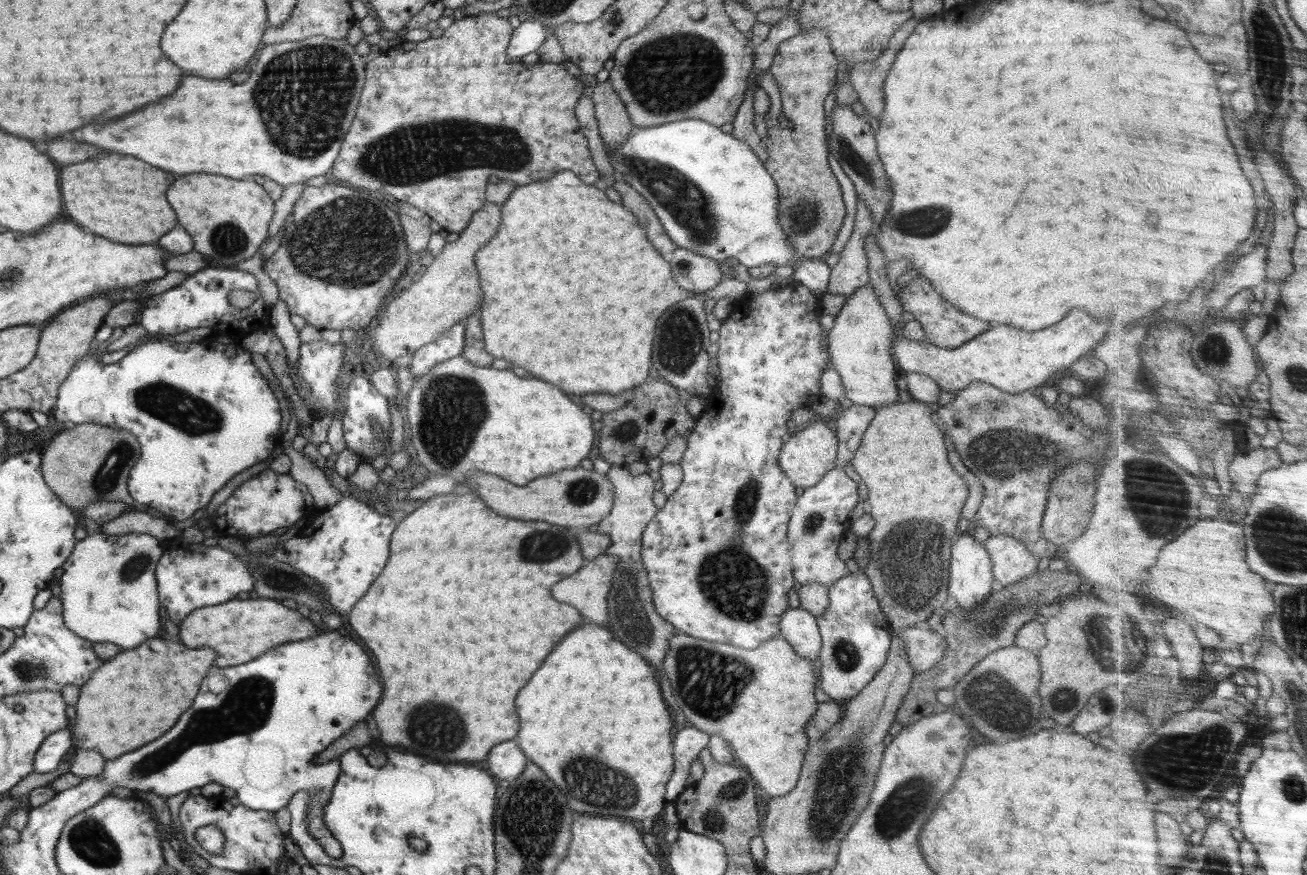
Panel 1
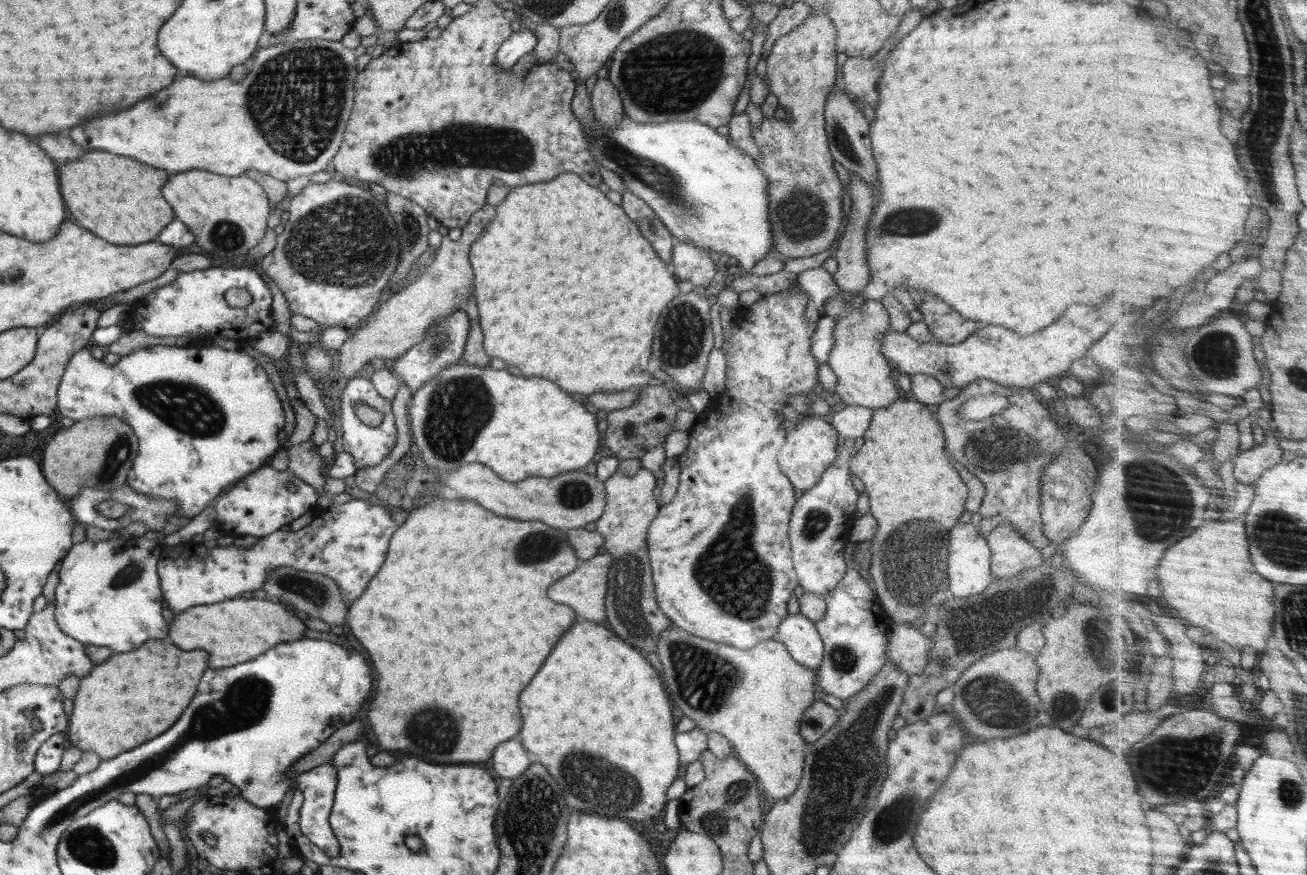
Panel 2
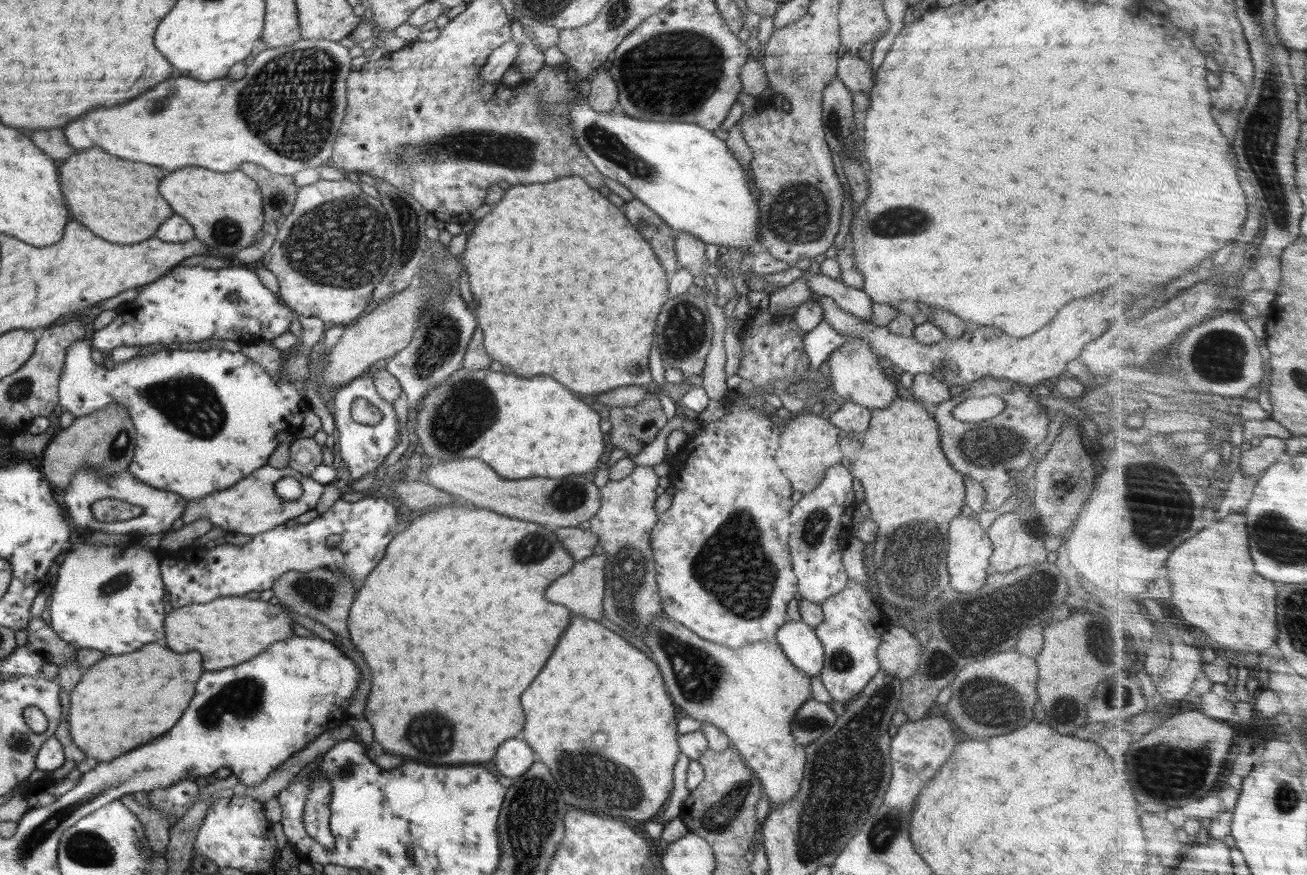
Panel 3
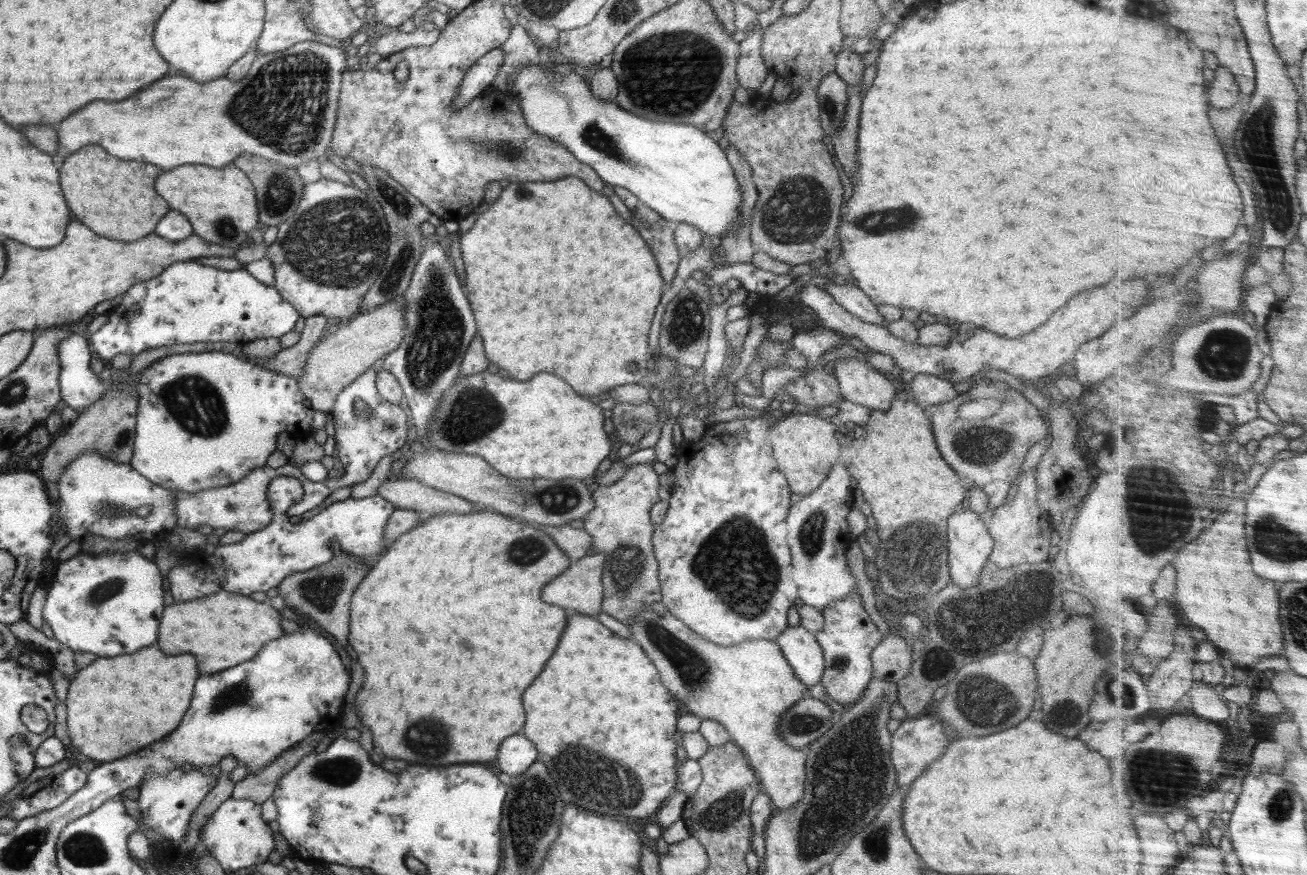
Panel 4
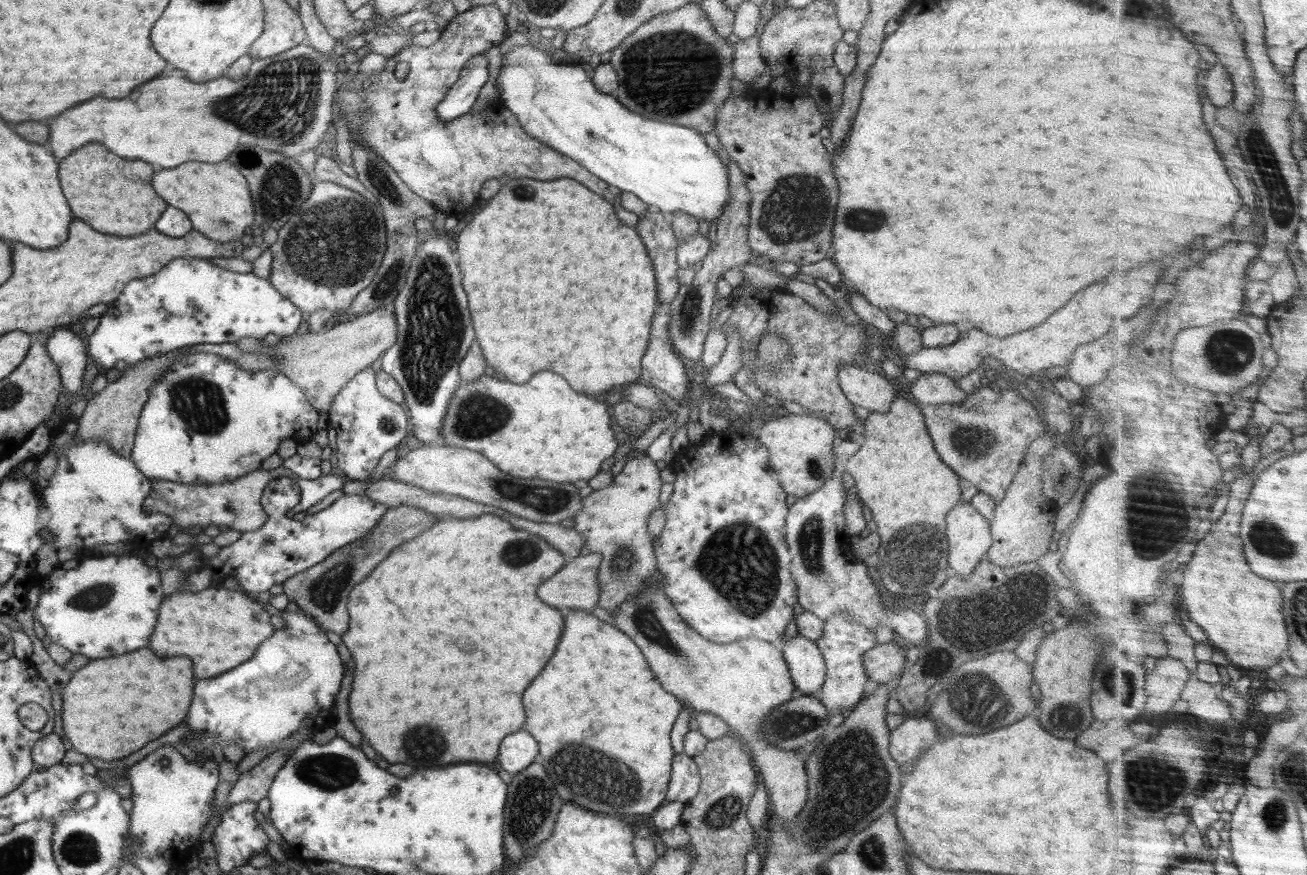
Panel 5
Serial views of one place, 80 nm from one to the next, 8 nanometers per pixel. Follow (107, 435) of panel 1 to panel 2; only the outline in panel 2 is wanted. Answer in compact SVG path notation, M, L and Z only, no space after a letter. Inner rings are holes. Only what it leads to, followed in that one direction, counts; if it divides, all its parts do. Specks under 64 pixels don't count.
M97 416L74 421L69 428L56 432L44 448L41 468L52 489L70 500L81 493L82 487L116 490L127 484L137 455L138 440L131 426L117 416Z

